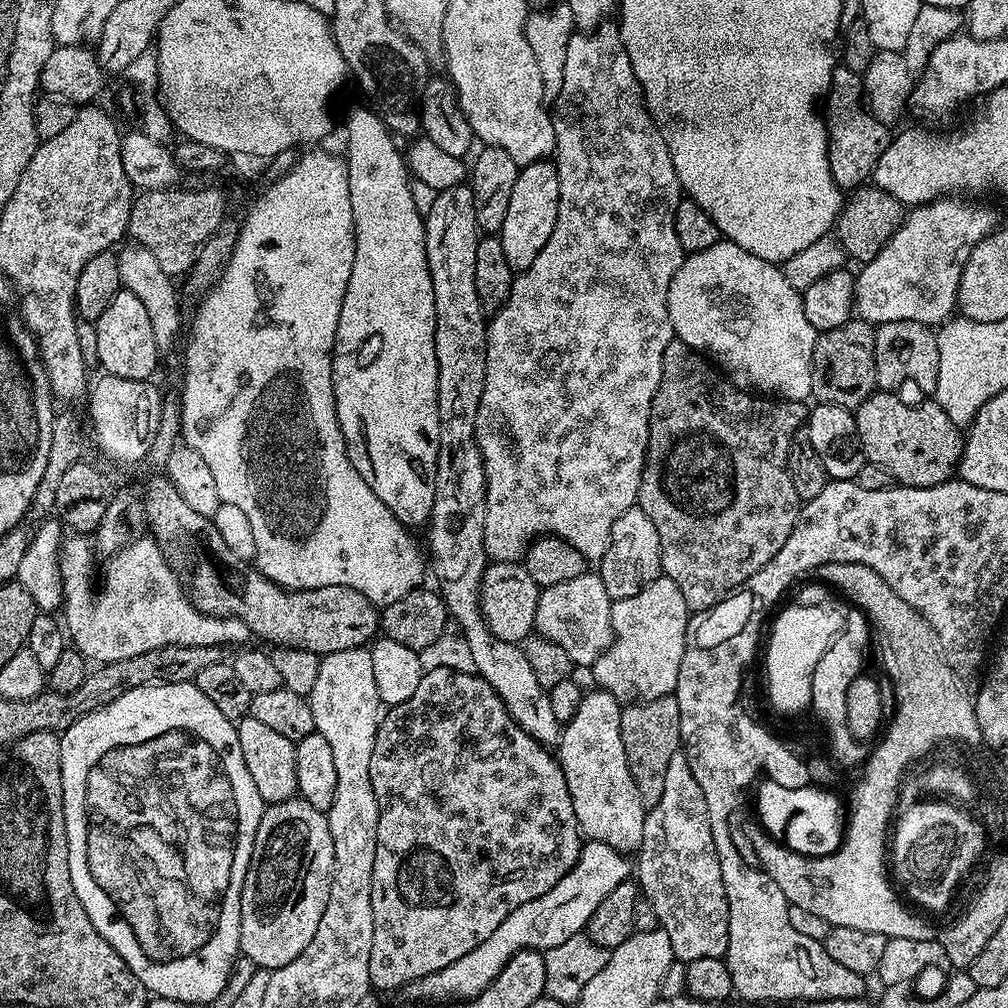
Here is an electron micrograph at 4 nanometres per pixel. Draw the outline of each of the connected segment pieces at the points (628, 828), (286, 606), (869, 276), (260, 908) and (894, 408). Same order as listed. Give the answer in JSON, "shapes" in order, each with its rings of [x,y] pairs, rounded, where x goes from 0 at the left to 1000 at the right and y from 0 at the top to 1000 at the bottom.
{"shapes":[[[[598,685],[580,686],[569,712],[559,719],[554,753],[576,826],[583,833],[601,835],[601,839],[609,843],[627,847],[637,835],[641,804],[633,792],[633,780],[629,780],[629,772],[621,756],[621,740],[617,740],[616,705],[615,695],[605,688]]],[[[159,470],[159,472],[153,473],[147,480],[147,496],[145,492],[145,521],[146,520],[148,524],[146,524],[146,527],[161,546],[165,558],[175,566],[175,572],[178,573],[180,580],[188,588],[191,601],[198,607],[204,608],[206,611],[234,611],[240,617],[244,617],[244,621],[250,626],[251,632],[257,633],[257,631],[259,631],[262,635],[271,635],[269,638],[274,641],[297,641],[299,643],[306,643],[309,647],[314,649],[324,649],[327,647],[334,647],[335,645],[347,645],[348,643],[360,643],[374,630],[375,624],[377,623],[377,607],[375,606],[374,600],[368,599],[363,593],[363,589],[357,587],[356,582],[347,579],[324,579],[318,583],[287,585],[279,581],[279,579],[274,579],[270,575],[265,575],[259,567],[254,566],[253,563],[242,563],[235,559],[231,553],[230,547],[224,542],[224,538],[220,538],[220,534],[216,530],[213,519],[211,519],[207,513],[196,510],[196,506],[185,502],[185,494],[181,494],[181,490],[175,485],[175,481],[167,475],[166,471]]],[[[934,196],[932,198],[924,198],[922,202],[915,202],[906,205],[904,209],[898,213],[897,217],[893,220],[893,225],[884,234],[879,241],[875,244],[875,248],[871,248],[871,252],[863,259],[856,263],[857,266],[854,270],[848,271],[849,276],[849,293],[847,295],[847,310],[854,317],[860,317],[866,323],[872,323],[879,319],[911,319],[912,321],[919,321],[922,323],[932,323],[941,316],[949,309],[948,293],[950,292],[950,280],[954,268],[958,264],[958,260],[962,256],[962,252],[966,248],[966,244],[970,244],[977,238],[984,230],[987,230],[990,225],[988,219],[988,210],[980,202],[963,202],[960,198],[952,198],[960,196]]],[[[297,792],[265,799],[260,815],[256,815],[248,859],[238,884],[238,942],[241,951],[251,952],[258,962],[279,960],[284,954],[292,954],[292,950],[308,938],[308,931],[312,931],[315,915],[319,915],[319,907],[323,907],[330,863],[331,831],[327,831],[322,807],[312,804],[308,796]]],[[[870,387],[859,399],[849,406],[849,422],[851,435],[857,447],[858,457],[867,462],[875,462],[879,470],[883,470],[890,481],[899,484],[926,484],[932,480],[939,480],[945,475],[952,459],[952,449],[956,447],[956,433],[953,426],[942,415],[938,415],[938,407],[921,395],[918,401],[900,401],[892,397],[890,390],[885,387]]]]}

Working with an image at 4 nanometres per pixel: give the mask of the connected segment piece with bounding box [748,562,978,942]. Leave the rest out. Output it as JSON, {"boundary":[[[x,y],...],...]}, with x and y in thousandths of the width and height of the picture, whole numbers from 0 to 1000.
{"boundary":[[[819,558],[819,562],[810,563],[808,571],[813,578],[822,581],[837,595],[855,606],[867,632],[867,643],[873,646],[873,655],[877,658],[878,669],[881,670],[880,678],[886,683],[889,705],[876,723],[877,731],[870,736],[869,742],[867,738],[860,754],[852,763],[853,775],[850,776],[849,787],[845,790],[845,807],[840,807],[836,833],[829,845],[821,849],[797,849],[795,846],[786,845],[754,819],[743,820],[742,826],[748,835],[754,861],[764,871],[768,871],[768,875],[772,875],[772,880],[776,882],[776,887],[780,887],[783,897],[796,899],[796,903],[809,907],[811,911],[819,911],[822,919],[827,921],[844,919],[847,923],[867,923],[867,927],[875,927],[882,933],[928,933],[931,926],[910,906],[901,904],[896,892],[885,893],[885,885],[881,885],[877,877],[877,865],[873,865],[873,833],[877,833],[877,813],[881,813],[881,802],[885,802],[885,786],[888,786],[888,781],[893,778],[897,755],[916,746],[917,741],[935,729],[950,728],[959,733],[968,733],[968,699],[965,691],[956,688],[957,680],[948,672],[943,658],[931,642],[929,631],[919,613],[915,613],[915,609],[911,609],[907,601],[903,601],[903,597],[891,593],[891,589],[887,589],[887,585],[879,581],[875,571],[863,565],[863,562],[855,562],[851,558]]]}

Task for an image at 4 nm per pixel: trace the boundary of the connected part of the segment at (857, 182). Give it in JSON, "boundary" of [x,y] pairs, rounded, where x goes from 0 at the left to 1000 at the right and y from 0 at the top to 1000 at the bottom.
{"boundary":[[[831,65],[825,71],[825,82],[819,92],[821,99],[821,115],[819,111],[819,126],[821,128],[821,160],[823,161],[823,173],[827,181],[835,188],[848,188],[860,184],[865,177],[865,170],[871,165],[875,153],[885,141],[886,132],[882,124],[871,121],[867,113],[861,110],[857,94],[857,80],[854,72],[842,67]]]}

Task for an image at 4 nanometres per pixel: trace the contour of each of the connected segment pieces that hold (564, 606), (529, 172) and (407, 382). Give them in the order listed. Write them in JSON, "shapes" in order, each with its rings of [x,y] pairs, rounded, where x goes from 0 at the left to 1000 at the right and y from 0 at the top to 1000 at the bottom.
{"shapes":[[[[581,566],[573,573],[565,573],[565,577],[537,583],[531,626],[546,637],[554,637],[565,649],[568,660],[585,661],[607,640],[607,597],[595,570]]],[[[547,158],[535,159],[529,163],[521,163],[517,166],[514,177],[510,180],[510,189],[506,191],[506,201],[502,207],[502,216],[498,216],[498,224],[495,228],[495,236],[498,240],[498,248],[502,252],[502,260],[506,260],[509,271],[521,270],[530,256],[546,240],[546,232],[550,232],[550,220],[554,220],[554,169]]],[[[368,106],[353,107],[345,115],[341,127],[345,130],[345,180],[347,181],[347,208],[351,208],[351,224],[353,225],[353,247],[351,260],[347,268],[347,280],[343,284],[343,296],[339,296],[339,308],[335,315],[335,327],[331,335],[329,348],[329,382],[331,383],[331,399],[335,411],[335,423],[339,427],[339,435],[343,442],[343,450],[351,462],[359,470],[361,477],[383,498],[387,507],[403,522],[409,520],[424,521],[429,513],[431,502],[431,474],[435,462],[435,438],[437,438],[437,420],[435,419],[435,355],[431,343],[431,327],[433,313],[431,312],[431,284],[425,267],[423,256],[423,240],[421,239],[421,214],[411,204],[411,196],[407,196],[405,180],[407,172],[402,156],[393,148],[394,140],[386,131],[381,120]]]]}

